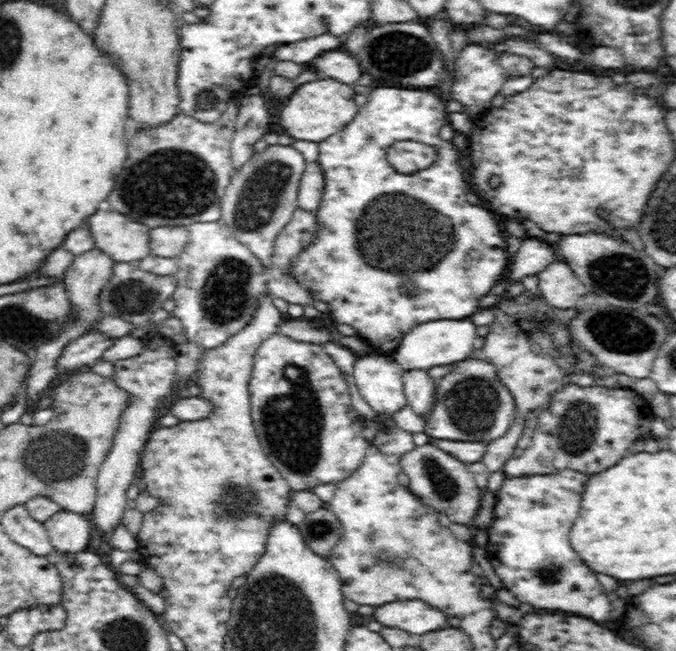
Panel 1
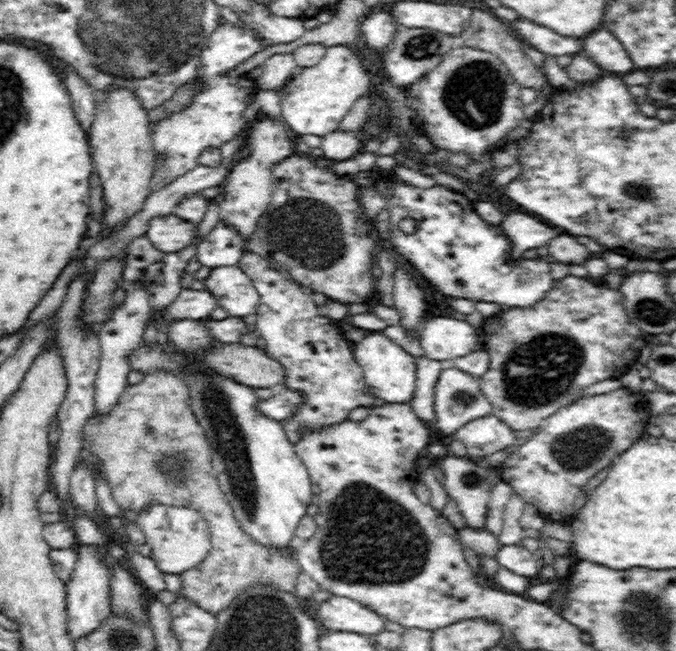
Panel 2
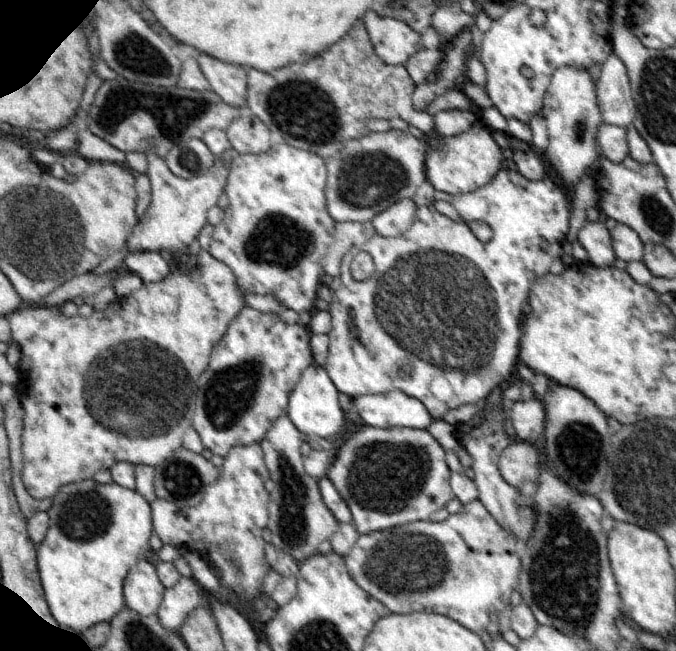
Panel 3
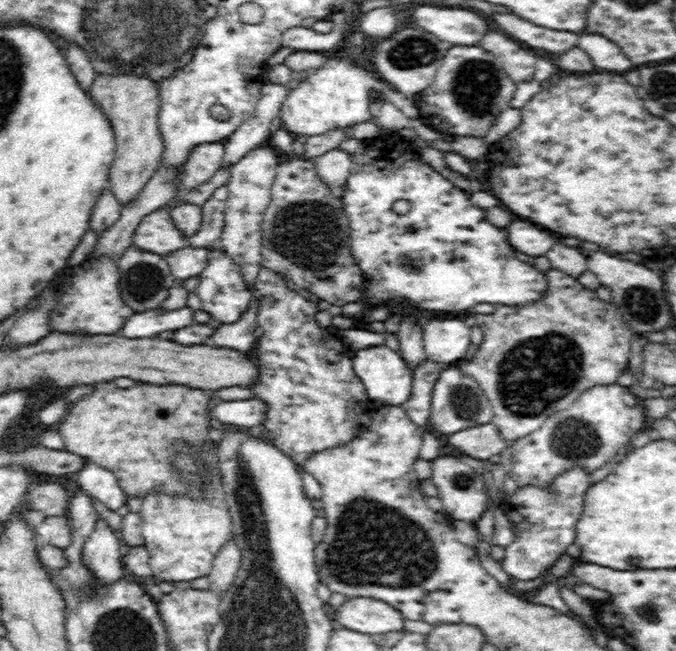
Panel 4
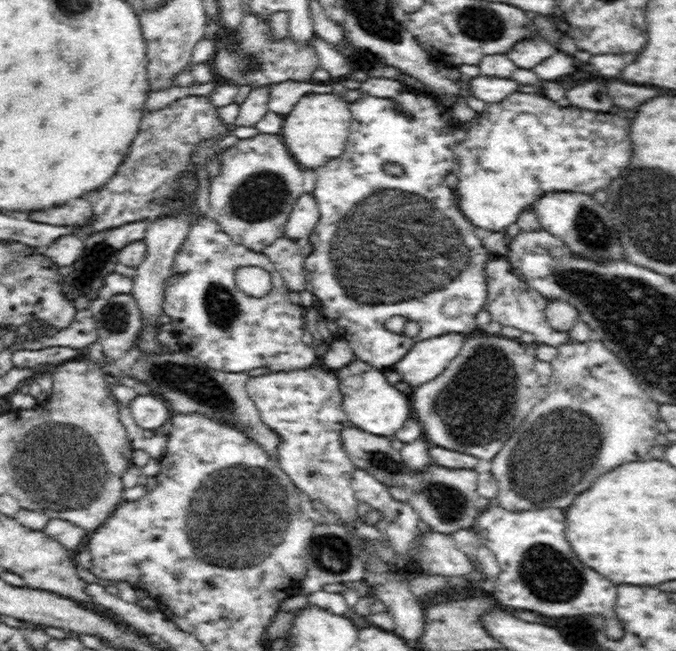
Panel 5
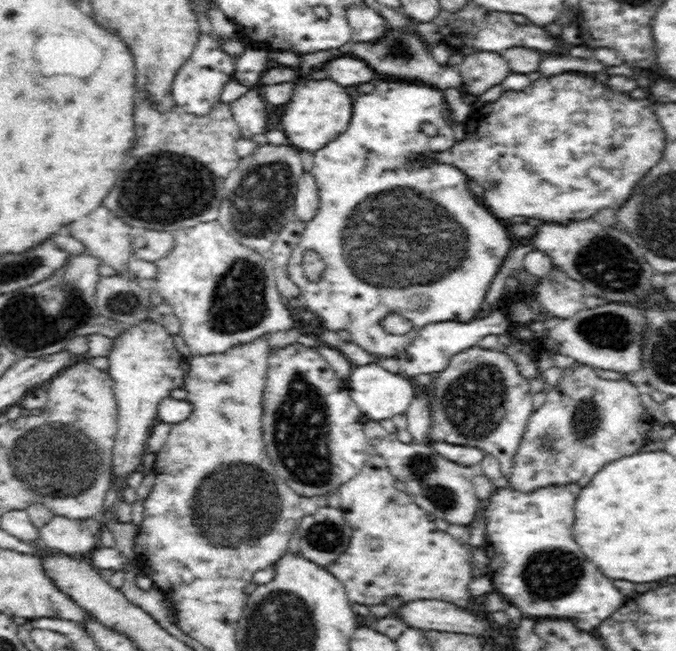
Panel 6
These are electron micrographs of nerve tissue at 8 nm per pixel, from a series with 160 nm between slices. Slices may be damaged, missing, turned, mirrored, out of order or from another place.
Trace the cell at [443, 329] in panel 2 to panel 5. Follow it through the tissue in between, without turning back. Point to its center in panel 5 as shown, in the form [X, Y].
[428, 360]

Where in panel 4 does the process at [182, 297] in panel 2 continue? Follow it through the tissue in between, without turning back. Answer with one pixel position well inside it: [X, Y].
[149, 324]

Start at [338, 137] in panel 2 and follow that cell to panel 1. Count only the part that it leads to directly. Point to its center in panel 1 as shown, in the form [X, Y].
[312, 183]

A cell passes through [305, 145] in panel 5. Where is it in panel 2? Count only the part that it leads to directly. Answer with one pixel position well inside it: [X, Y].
[314, 103]

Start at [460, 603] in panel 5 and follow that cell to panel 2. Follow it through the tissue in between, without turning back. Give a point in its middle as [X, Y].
[458, 643]

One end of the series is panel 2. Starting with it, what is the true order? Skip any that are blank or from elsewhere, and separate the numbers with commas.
2, 4, 1, 6, 3, 5

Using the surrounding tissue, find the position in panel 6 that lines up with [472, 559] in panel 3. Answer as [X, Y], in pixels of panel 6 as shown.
[596, 403]

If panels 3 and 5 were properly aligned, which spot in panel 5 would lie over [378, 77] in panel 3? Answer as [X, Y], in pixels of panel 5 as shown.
[196, 118]

